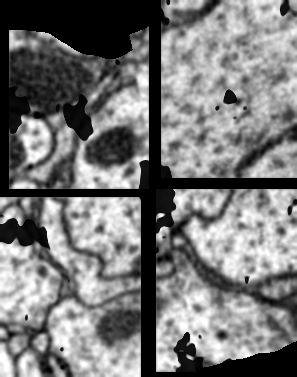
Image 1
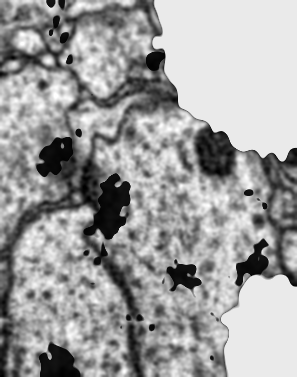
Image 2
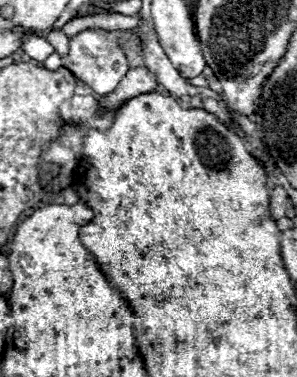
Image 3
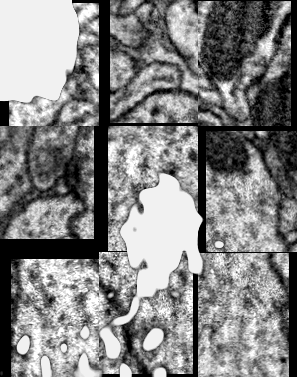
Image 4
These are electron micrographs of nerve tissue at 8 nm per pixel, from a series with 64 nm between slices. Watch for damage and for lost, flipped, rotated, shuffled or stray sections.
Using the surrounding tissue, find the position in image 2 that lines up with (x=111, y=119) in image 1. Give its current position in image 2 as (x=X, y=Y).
(x=245, y=165)

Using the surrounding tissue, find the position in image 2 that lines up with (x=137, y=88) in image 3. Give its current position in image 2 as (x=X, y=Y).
(x=136, y=91)

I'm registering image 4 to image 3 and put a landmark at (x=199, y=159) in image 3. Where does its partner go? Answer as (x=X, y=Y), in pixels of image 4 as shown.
(x=212, y=165)

